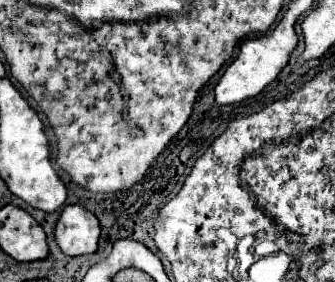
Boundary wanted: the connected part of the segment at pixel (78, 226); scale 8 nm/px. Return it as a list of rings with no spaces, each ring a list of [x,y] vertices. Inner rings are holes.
[[[68,205],[64,207],[56,223],[54,235],[60,249],[70,257],[96,253],[98,239],[100,239],[100,223],[84,207]]]

